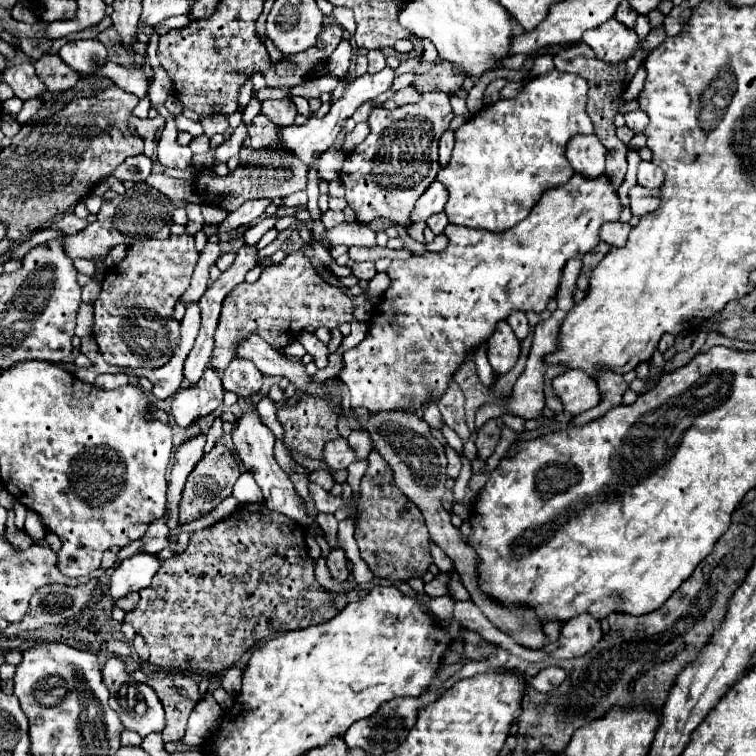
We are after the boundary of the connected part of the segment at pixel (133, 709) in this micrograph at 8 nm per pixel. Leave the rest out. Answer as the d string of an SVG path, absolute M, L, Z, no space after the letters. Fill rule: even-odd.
M108 657L102 667L102 677L104 677L104 685L110 691L110 707L120 715L120 721L126 729L136 731L142 737L146 737L152 731L164 729L164 709L160 705L160 699L156 697L156 693L148 685L136 683L130 677L130 671L128 671L124 659Z

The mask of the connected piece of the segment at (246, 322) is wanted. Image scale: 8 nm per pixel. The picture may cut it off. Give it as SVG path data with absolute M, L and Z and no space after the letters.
M292 251L282 263L262 267L262 275L254 285L240 283L224 299L220 321L214 335L214 353L210 365L216 371L224 371L228 363L236 357L234 347L248 333L258 333L274 349L282 351L288 343L296 341L298 333L306 327L336 327L354 321L352 297L340 287L330 285L322 273L312 265L312 261L302 251Z

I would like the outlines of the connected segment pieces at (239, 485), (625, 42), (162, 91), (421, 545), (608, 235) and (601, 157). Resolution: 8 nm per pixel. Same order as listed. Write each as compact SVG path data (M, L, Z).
M242 473L240 479L234 485L234 493L232 493L240 503L254 503L254 501L264 501L264 495L260 491L260 487L256 485L254 477L250 473Z
M614 17L612 21L606 21L596 29L588 29L582 41L590 45L596 57L606 63L626 61L628 57L632 57L632 53L638 47L636 31L628 29L626 25L620 25L620 21L616 21Z
M156 41L156 45L152 45L152 43L148 43L148 51L146 51L146 57L148 57L148 61L150 61L150 65L152 65L152 69L154 69L154 83L150 85L150 89L148 89L148 95L150 95L150 101L152 101L152 105L164 105L166 102L166 97L172 93L172 81L170 81L170 77L168 77L168 73L164 71L164 67L160 65L160 61L158 61L158 57L156 57L156 47L158 47L158 41Z
M376 449L368 455L368 469L360 483L360 517L356 521L356 541L360 547L362 559L368 563L370 571L376 577L388 577L392 581L402 579L406 581L412 575L422 575L430 563L430 549L428 549L428 529L424 517L404 493L392 481L392 469L388 463L376 453Z
M610 221L600 229L600 239L614 245L614 247L622 247L628 239L628 233L632 231L630 223L622 223L622 221Z
M596 133L572 137L566 149L566 157L570 159L572 169L584 177L598 177L600 173L604 173L606 153L608 151L600 145Z

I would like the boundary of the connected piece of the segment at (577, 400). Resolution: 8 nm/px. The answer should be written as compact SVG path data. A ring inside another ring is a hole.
M570 369L564 375L552 379L554 395L562 401L564 409L572 415L594 409L602 401L600 387L594 377L582 373L582 369Z

